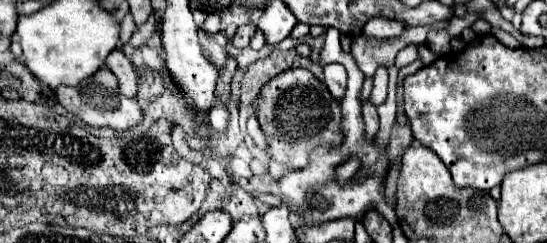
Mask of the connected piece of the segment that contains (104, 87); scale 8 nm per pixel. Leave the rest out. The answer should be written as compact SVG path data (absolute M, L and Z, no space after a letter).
M100 66L100 70L90 78L88 84L80 84L80 86L60 86L56 88L56 98L58 102L74 116L78 116L82 122L90 124L90 126L108 126L112 130L130 130L136 124L142 122L144 112L140 108L140 104L132 98L120 96L118 92L118 80L116 76L108 70L108 66Z

